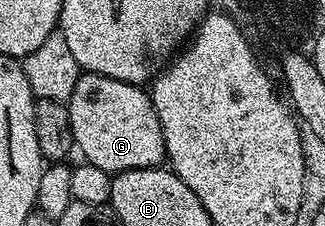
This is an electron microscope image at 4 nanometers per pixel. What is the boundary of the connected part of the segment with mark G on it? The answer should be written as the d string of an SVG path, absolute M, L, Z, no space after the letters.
M80 74L77 85L73 89L73 97L66 102L71 132L75 138L77 151L83 154L86 162L97 165L97 169L105 169L109 173L128 171L129 169L145 169L158 167L167 158L165 137L161 133L161 121L153 109L150 94L138 83L117 81L104 75Z

